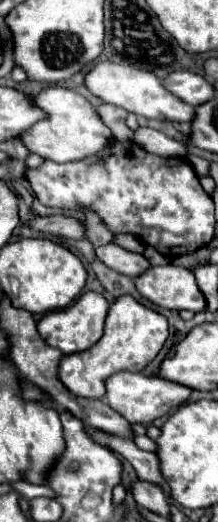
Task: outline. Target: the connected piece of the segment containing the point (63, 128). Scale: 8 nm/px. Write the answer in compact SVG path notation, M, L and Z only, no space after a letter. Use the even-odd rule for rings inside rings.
M59 86L43 88L39 94L31 96L31 100L37 108L41 108L47 114L47 118L35 122L19 138L29 152L39 154L45 160L53 160L59 164L83 160L91 154L97 154L97 150L107 146L107 142L113 138L109 128L101 122L101 118L97 118L97 112L91 106L91 102L73 90Z

